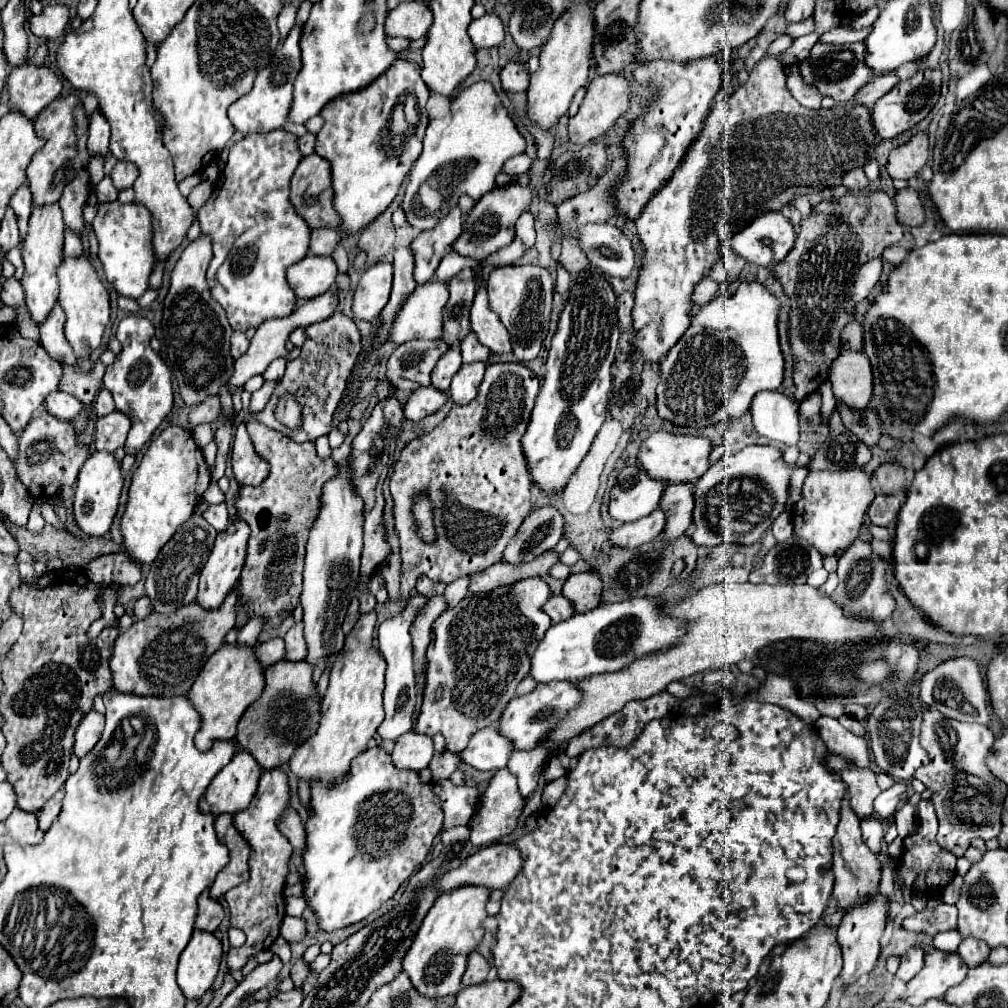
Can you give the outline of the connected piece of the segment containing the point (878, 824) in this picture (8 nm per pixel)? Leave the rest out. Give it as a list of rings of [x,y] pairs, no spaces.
[[[866,818],[862,820],[862,840],[872,852],[880,852],[882,848],[882,836],[884,836],[884,826],[882,820],[878,818]]]

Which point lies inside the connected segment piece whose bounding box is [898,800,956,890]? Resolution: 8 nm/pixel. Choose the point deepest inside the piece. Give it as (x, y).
(923, 863)

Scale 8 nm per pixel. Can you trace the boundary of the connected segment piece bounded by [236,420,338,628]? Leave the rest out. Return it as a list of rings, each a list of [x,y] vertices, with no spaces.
[[[256,420],[248,422],[248,434],[256,454],[270,464],[270,474],[258,486],[240,486],[236,494],[238,518],[248,522],[252,530],[238,582],[238,598],[246,604],[248,616],[260,616],[264,628],[270,628],[278,626],[298,606],[306,538],[322,506],[322,486],[338,474],[338,464],[332,458],[320,458],[314,442],[292,442]]]

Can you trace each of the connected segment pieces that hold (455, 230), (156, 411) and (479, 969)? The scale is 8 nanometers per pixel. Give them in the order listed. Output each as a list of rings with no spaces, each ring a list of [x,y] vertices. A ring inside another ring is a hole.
[[[456,206],[450,214],[446,214],[446,218],[442,218],[442,222],[438,222],[438,226],[434,226],[434,230],[424,230],[410,242],[410,250],[414,250],[416,284],[426,284],[434,276],[440,260],[448,254],[448,248],[460,232],[462,210]]]
[[[134,314],[126,316],[116,330],[116,338],[122,344],[122,350],[116,354],[114,364],[108,366],[104,374],[104,388],[112,392],[116,410],[126,414],[132,422],[132,428],[124,444],[126,454],[132,454],[132,456],[136,456],[144,448],[144,444],[152,438],[154,430],[174,408],[170,370],[164,364],[164,360],[150,348],[152,336],[154,336],[154,326],[148,318],[134,316]]]
[[[470,952],[468,956],[468,966],[466,966],[466,972],[462,976],[462,984],[464,986],[472,986],[472,984],[482,984],[486,978],[488,978],[488,972],[490,972],[490,962],[478,954],[478,952]]]

